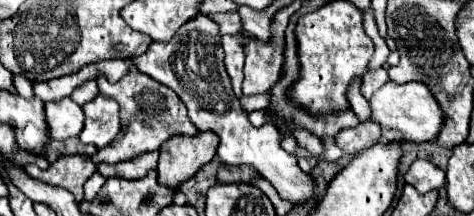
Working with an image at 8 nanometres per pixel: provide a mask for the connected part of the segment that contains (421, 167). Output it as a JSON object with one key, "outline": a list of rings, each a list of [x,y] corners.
{"outline":[[[417,159],[409,167],[409,171],[405,175],[405,181],[409,185],[413,185],[419,193],[429,193],[429,191],[441,189],[445,185],[445,171],[441,171],[431,161]]]}

